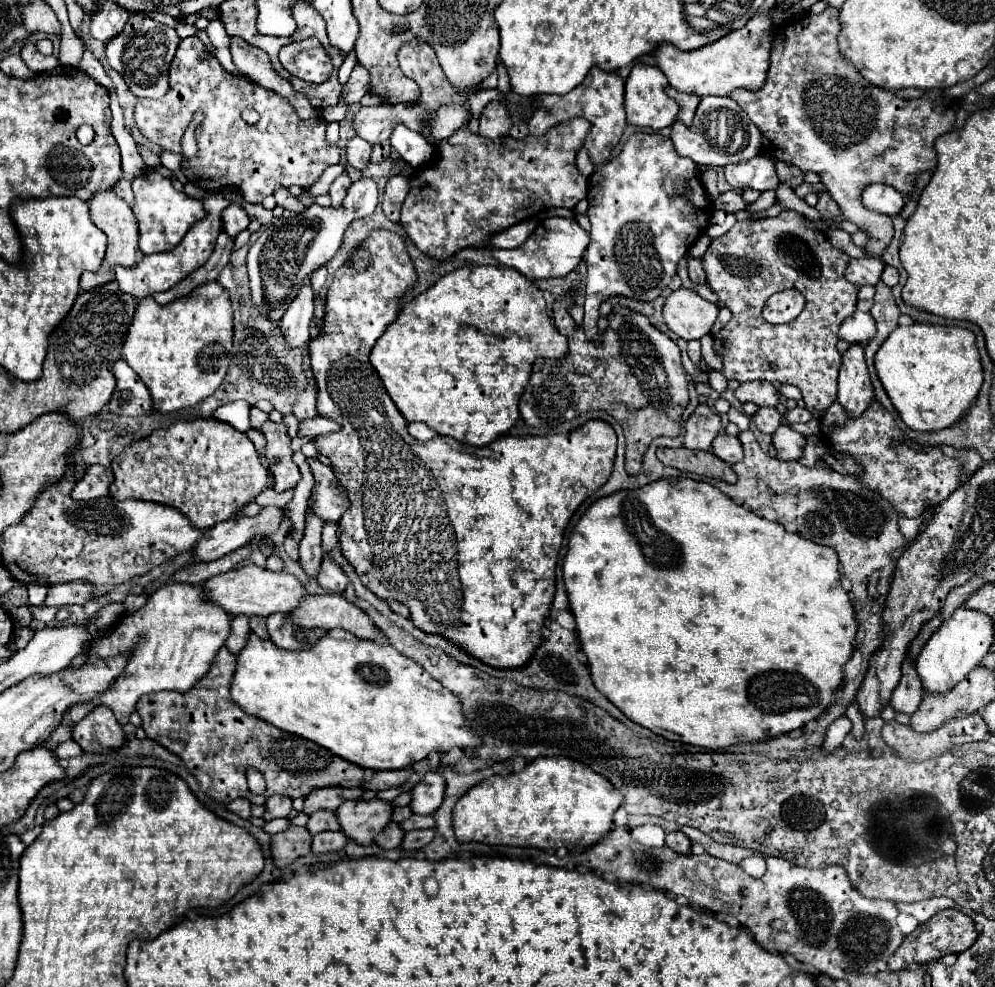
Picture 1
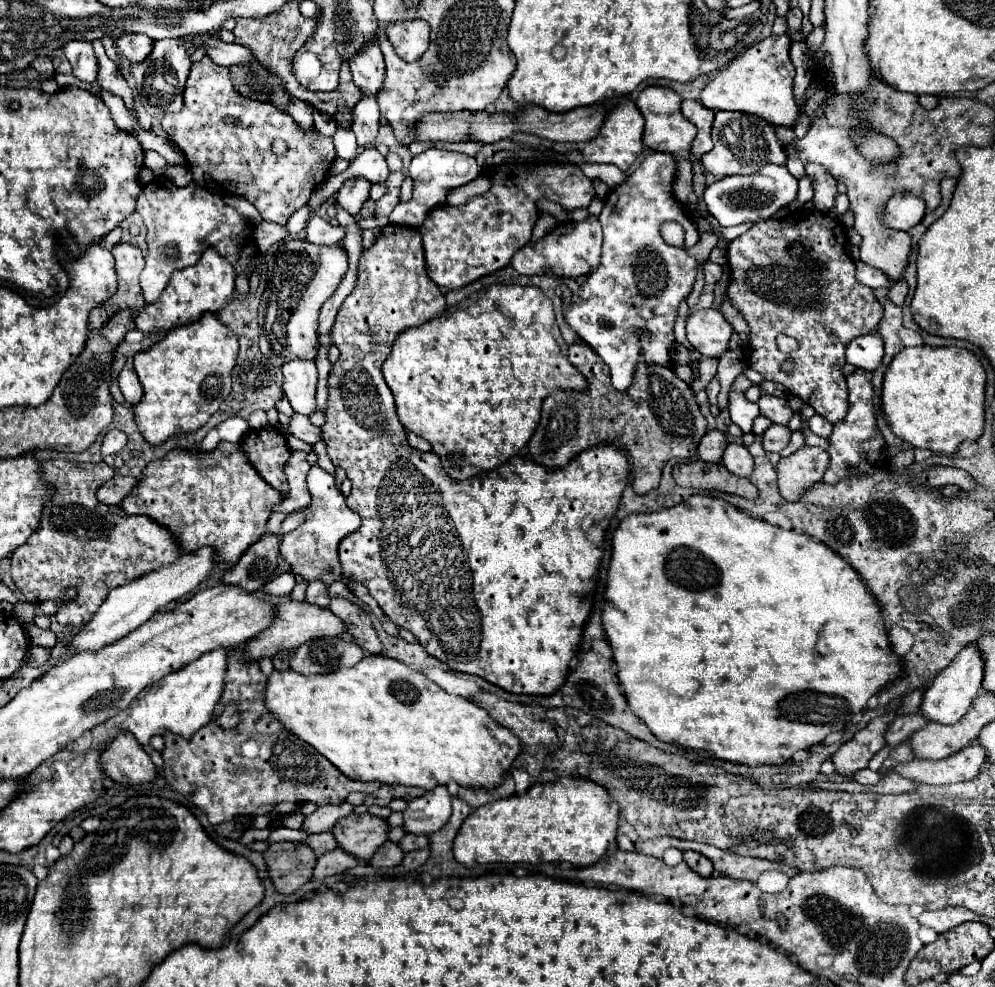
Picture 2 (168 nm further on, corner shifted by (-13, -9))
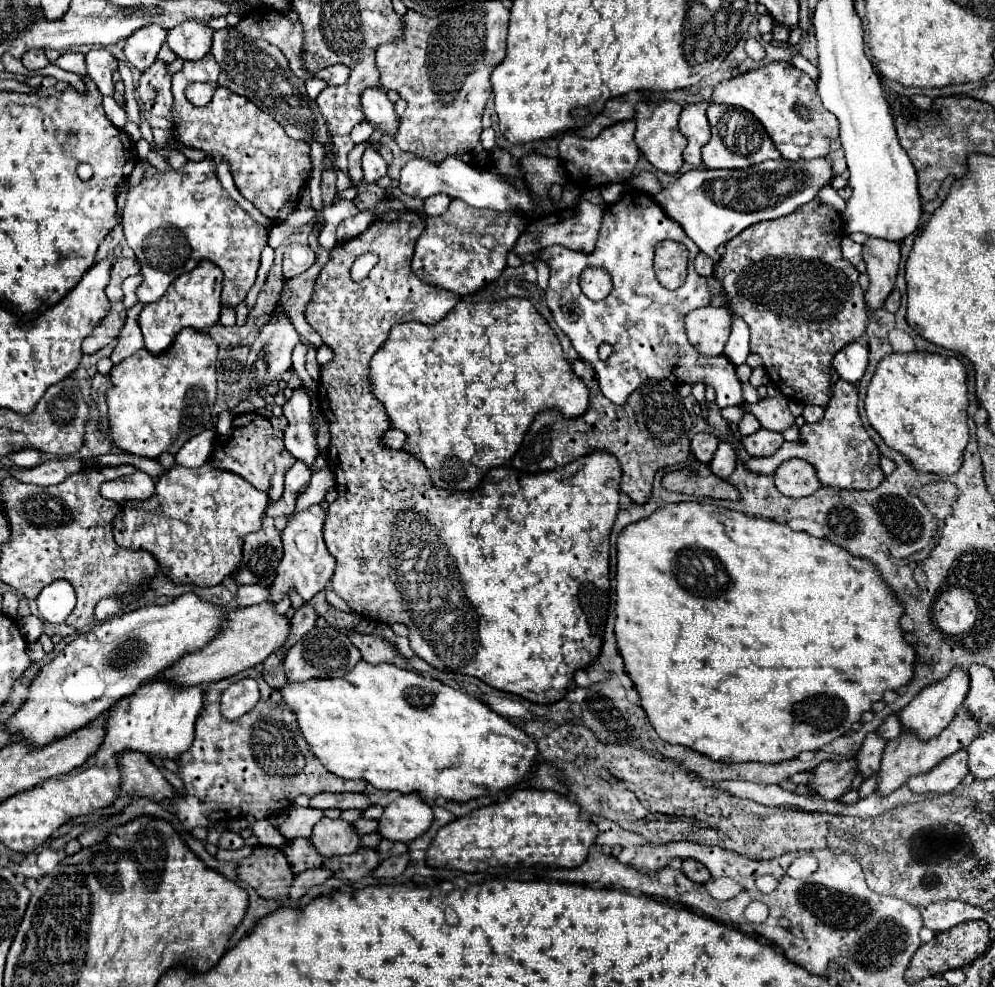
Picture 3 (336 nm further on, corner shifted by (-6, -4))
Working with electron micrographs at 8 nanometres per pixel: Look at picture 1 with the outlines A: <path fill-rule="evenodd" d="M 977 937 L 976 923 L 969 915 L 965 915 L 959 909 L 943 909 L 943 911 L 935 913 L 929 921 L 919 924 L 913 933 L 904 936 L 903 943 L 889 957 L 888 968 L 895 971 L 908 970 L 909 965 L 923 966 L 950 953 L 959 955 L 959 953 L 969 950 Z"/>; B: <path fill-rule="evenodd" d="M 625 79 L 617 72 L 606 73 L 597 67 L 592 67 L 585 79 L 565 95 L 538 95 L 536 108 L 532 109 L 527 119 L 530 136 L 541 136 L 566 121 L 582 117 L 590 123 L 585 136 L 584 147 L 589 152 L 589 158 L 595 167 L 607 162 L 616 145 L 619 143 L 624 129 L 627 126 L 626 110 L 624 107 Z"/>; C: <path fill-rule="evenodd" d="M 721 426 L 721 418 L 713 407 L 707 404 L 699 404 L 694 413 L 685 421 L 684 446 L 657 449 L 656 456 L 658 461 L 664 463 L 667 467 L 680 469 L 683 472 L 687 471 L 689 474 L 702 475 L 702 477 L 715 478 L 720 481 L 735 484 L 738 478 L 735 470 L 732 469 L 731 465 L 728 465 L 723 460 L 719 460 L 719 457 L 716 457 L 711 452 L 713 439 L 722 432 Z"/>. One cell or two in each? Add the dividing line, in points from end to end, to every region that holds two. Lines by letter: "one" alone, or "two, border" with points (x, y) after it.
A: one
B: one
C: two, border (684, 445), (686, 448), (710, 451)

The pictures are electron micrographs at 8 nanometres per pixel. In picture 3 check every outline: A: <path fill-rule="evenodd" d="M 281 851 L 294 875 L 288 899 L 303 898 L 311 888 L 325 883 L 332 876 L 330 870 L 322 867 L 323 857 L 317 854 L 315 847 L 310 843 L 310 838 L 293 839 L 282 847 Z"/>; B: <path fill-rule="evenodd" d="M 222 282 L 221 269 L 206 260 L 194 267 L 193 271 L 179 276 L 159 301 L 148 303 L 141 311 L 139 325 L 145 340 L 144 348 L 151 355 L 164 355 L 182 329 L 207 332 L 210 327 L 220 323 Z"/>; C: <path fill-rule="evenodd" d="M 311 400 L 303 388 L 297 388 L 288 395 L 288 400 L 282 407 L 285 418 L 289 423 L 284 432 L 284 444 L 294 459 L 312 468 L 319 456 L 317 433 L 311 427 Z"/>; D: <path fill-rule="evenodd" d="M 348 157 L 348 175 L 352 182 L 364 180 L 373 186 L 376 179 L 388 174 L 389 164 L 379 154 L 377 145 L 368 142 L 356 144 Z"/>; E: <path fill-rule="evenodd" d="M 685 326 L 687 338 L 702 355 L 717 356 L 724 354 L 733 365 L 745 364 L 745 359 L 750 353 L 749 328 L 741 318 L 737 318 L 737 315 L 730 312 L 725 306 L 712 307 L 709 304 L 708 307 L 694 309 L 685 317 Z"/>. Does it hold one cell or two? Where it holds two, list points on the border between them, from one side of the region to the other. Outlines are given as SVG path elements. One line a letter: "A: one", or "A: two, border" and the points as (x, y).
A: two, border (321, 866), (304, 870), (294, 877)
B: one
C: one
D: two, border (369, 144), (364, 149), (361, 157), (364, 179)
E: two, border (730, 312), (732, 319), (731, 329), (724, 344), (723, 353)

